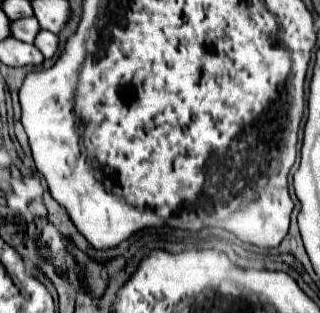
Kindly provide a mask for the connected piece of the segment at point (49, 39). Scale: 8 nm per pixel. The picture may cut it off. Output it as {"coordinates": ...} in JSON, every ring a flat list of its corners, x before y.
{"coordinates":[[40,30,38,36,34,38,34,46,44,54,44,58,52,58,58,46,58,36,48,30]]}

